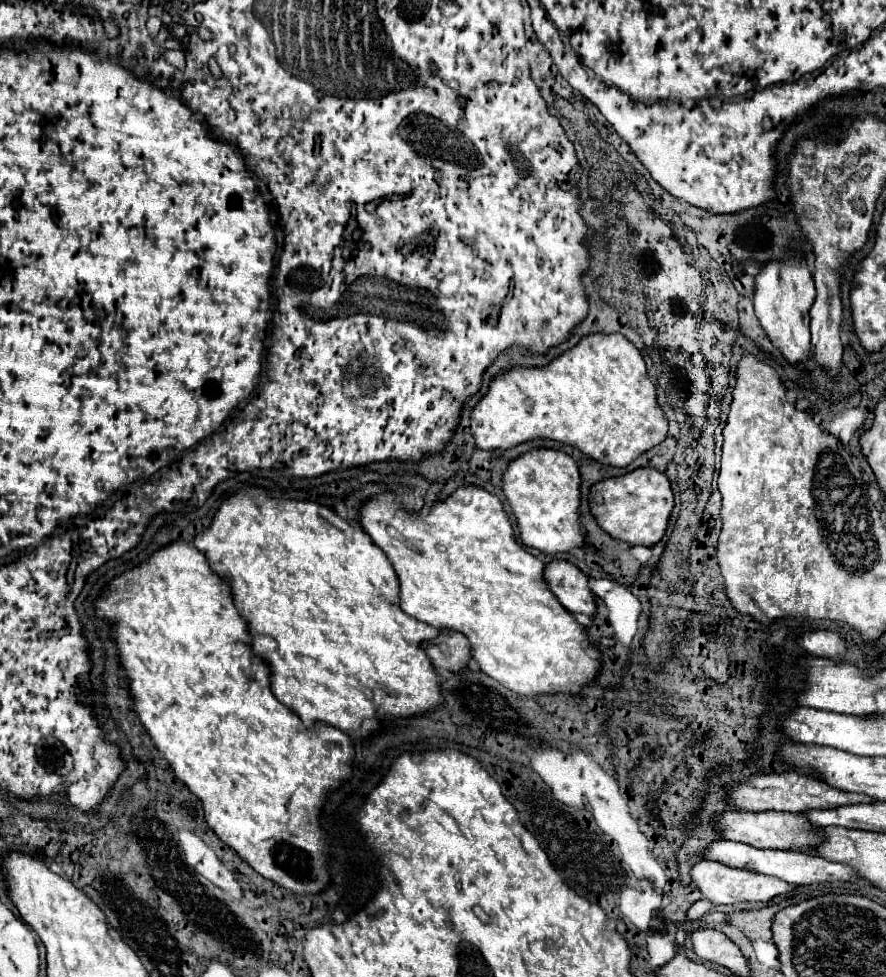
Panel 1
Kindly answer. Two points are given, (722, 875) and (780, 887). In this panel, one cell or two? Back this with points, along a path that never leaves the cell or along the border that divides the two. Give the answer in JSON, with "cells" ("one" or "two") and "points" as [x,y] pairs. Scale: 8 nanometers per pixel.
{"cells":"one","points":[[750,877]]}

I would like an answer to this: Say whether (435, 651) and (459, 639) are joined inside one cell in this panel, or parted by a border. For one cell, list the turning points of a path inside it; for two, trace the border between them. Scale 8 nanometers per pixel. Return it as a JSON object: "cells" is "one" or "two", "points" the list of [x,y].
{"cells":"one","points":[[440,657]]}

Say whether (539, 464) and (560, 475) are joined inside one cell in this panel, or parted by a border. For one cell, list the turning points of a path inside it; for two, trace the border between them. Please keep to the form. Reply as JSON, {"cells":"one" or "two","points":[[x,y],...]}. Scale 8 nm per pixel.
{"cells":"one","points":[[547,477]]}

